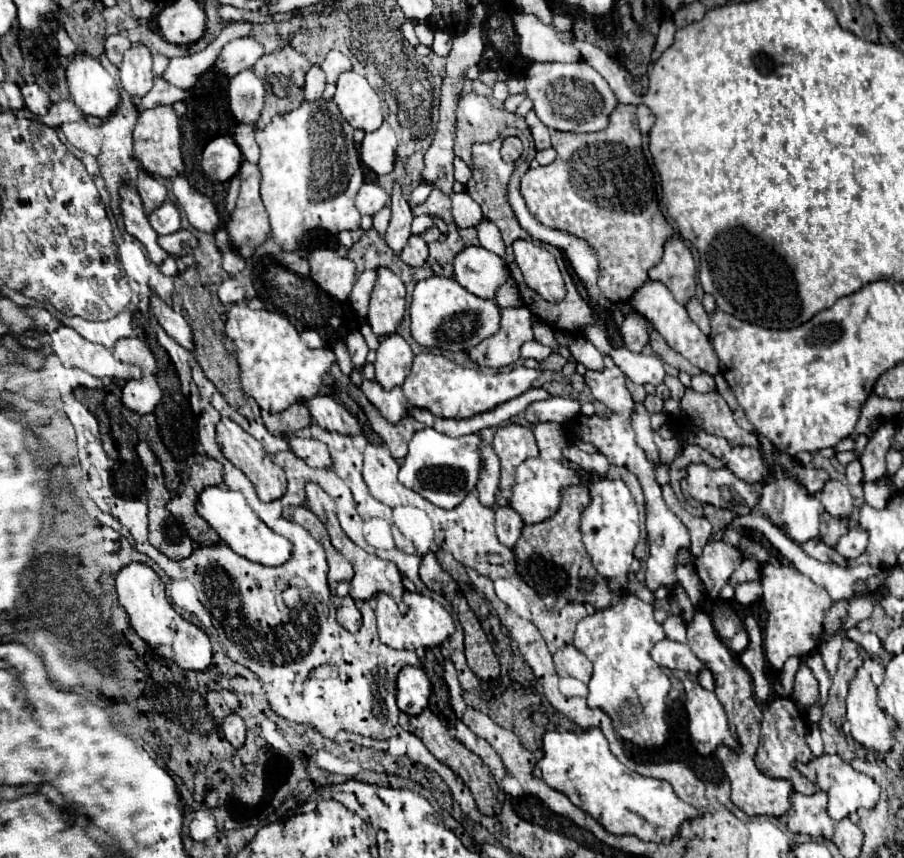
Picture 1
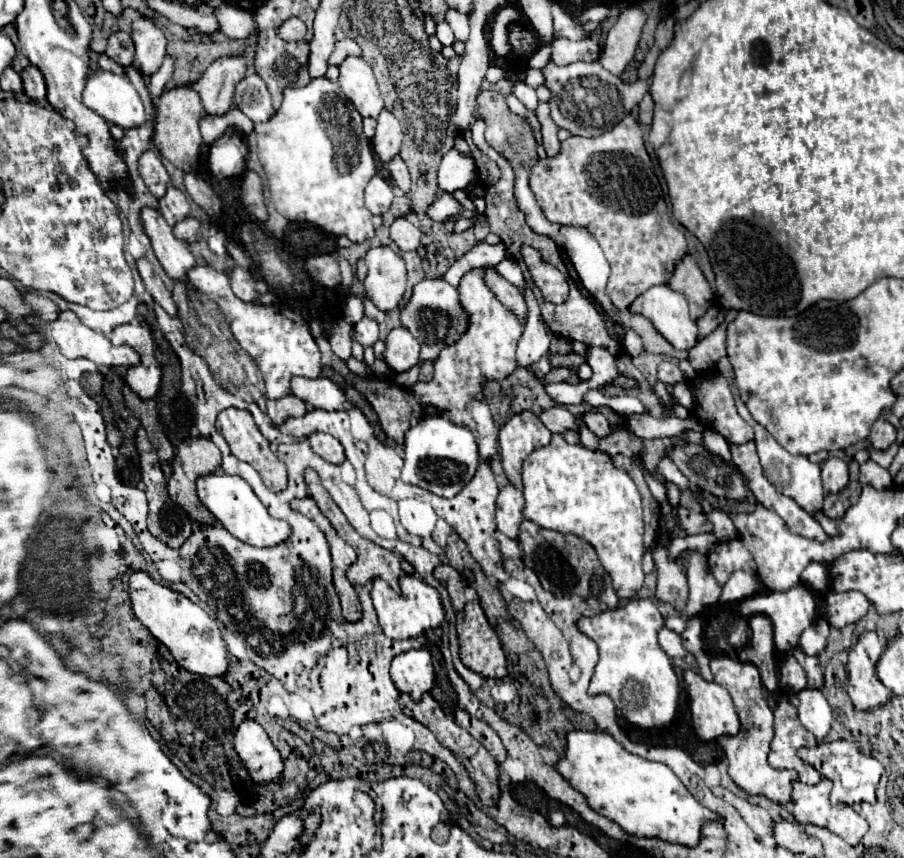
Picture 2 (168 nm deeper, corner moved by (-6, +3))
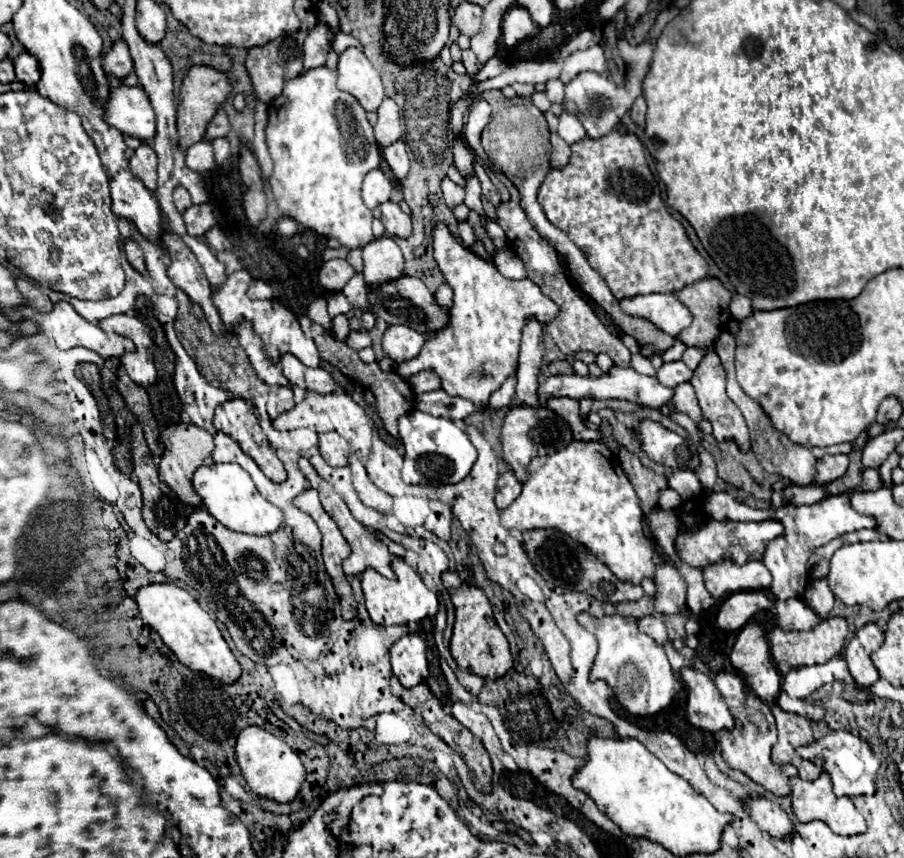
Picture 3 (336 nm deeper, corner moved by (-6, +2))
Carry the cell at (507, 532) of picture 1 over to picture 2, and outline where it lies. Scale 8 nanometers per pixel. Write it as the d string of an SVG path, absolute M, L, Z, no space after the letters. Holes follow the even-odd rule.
M510 484L502 488L496 500L496 524L498 524L498 530L508 538L518 538L518 528L524 518L522 510L524 510L522 492Z

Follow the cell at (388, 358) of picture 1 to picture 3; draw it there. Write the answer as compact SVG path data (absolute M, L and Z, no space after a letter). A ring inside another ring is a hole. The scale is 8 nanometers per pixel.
M388 325L382 337L384 353L398 365L414 359L420 353L422 345L424 345L424 335L406 325Z

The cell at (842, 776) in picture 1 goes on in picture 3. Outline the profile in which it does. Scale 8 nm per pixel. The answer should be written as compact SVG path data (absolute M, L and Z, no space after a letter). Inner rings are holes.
M830 731L822 739L814 741L812 745L806 745L804 757L814 761L816 765L820 765L832 777L836 797L842 797L842 795L846 795L846 797L872 795L874 789L876 789L874 779L876 779L876 771L880 767L880 759L872 753L870 745L864 739L852 735L850 731Z

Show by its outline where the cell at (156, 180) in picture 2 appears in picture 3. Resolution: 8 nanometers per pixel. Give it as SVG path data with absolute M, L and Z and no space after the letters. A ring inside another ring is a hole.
M142 143L134 157L130 159L130 169L136 179L140 179L150 191L156 189L156 153L148 143Z

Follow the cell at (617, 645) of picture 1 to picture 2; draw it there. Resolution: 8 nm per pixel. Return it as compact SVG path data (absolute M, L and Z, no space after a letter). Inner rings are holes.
M634 598L626 606L604 610L592 618L580 618L578 622L580 632L592 638L600 650L588 694L610 696L622 718L644 730L668 726L678 706L678 676L674 674L670 658L658 644L662 626L664 618L656 602L642 598Z

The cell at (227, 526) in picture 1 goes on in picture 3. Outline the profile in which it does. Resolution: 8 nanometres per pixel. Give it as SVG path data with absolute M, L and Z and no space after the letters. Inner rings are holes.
M212 463L202 465L194 473L194 489L202 497L202 505L216 517L224 527L250 535L268 535L282 525L282 513L276 505L266 501L252 477L238 463Z

